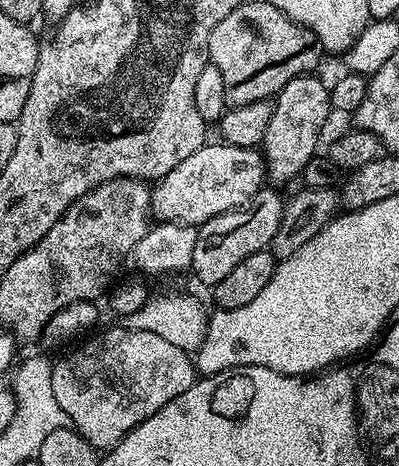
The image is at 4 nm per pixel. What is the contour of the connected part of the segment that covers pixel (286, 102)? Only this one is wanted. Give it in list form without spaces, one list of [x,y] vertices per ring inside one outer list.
[[[316,74],[299,76],[276,93],[270,114],[270,126],[266,126],[262,155],[266,176],[269,181],[284,184],[303,173],[306,162],[317,155],[320,144],[320,131],[333,111],[329,96],[329,85],[323,84]]]

